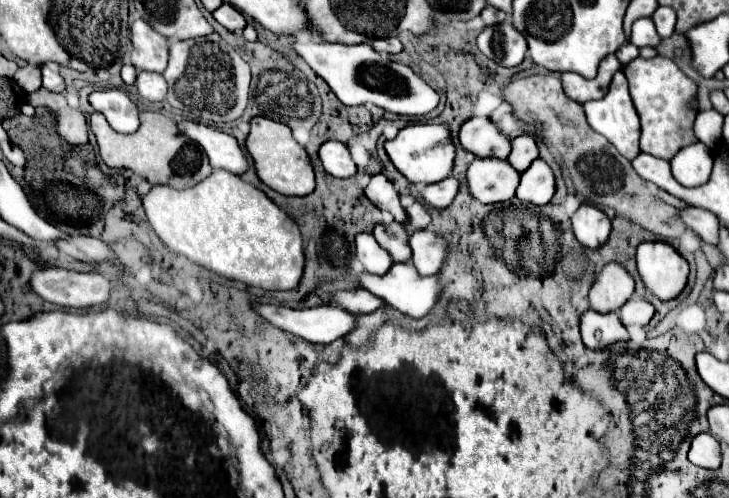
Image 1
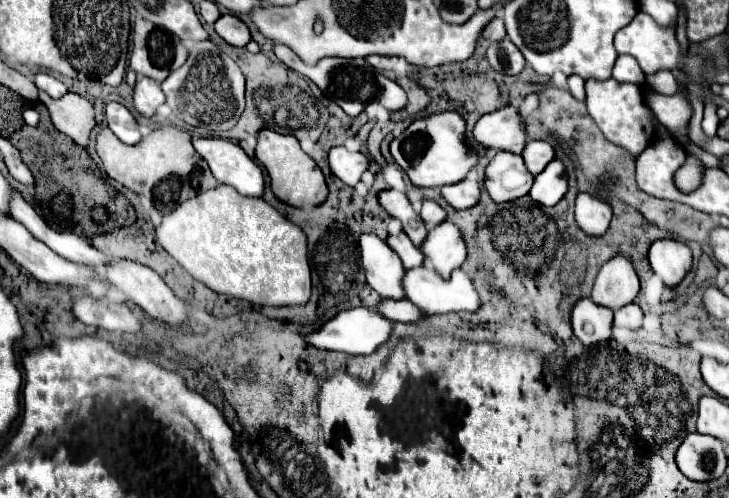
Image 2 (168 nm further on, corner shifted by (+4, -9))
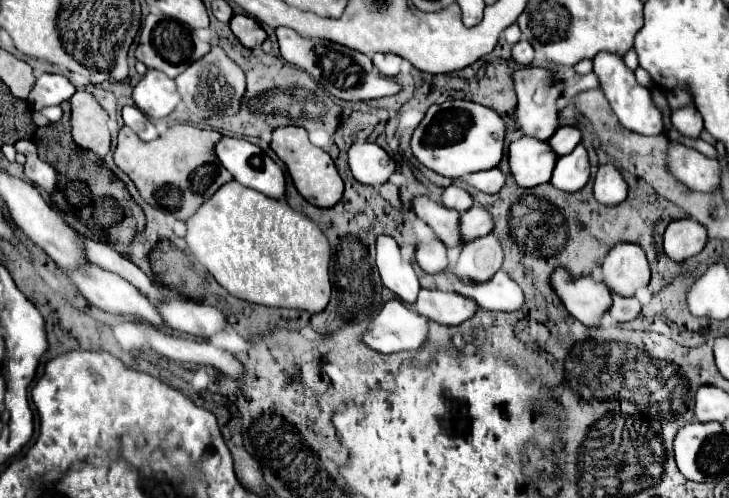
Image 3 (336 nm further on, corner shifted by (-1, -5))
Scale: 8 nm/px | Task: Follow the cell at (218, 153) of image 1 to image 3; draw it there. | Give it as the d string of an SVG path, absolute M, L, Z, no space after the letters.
M222 137L216 145L216 155L240 185L260 191L272 199L284 199L286 175L282 167L258 145L246 139Z

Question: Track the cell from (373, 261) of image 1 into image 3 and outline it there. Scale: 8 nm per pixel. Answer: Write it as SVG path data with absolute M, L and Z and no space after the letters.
M380 235L376 243L376 265L384 287L396 293L404 303L414 305L420 291L420 281L412 261L406 261L400 253L398 243L392 237Z

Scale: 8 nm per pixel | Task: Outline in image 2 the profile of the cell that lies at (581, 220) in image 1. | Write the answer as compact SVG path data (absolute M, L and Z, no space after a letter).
M579 193L575 203L575 221L589 237L603 237L611 223L611 207L589 193Z

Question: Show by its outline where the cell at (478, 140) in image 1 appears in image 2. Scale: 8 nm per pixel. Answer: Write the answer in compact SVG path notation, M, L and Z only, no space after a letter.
M513 107L483 115L473 127L473 139L485 149L511 151L519 155L525 147L523 119Z

